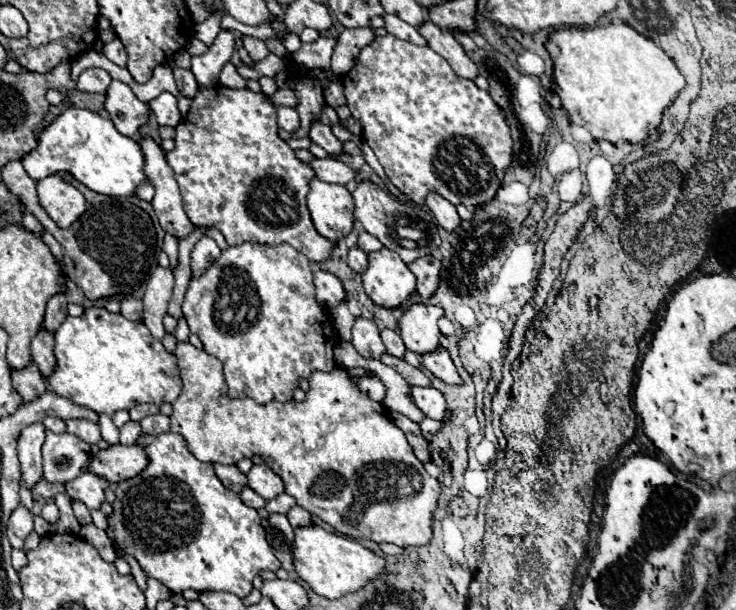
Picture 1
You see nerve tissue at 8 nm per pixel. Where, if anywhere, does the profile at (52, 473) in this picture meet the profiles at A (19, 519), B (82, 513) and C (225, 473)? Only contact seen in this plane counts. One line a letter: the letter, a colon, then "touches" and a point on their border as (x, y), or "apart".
A: apart
B: apart
C: apart

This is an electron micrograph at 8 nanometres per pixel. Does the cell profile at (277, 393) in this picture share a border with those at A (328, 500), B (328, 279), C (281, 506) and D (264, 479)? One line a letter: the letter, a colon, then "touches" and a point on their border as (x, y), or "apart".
A: touches (240, 397)
B: touches (315, 294)
C: apart
D: apart

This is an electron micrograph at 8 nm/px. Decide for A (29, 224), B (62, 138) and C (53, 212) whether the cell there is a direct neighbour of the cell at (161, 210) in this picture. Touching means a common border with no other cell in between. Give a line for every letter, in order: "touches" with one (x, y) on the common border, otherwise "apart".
A: apart
B: touches (143, 158)
C: apart

